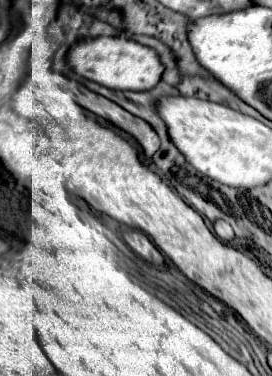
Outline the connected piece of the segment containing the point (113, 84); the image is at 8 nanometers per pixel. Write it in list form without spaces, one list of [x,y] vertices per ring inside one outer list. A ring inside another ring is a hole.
[[[100,36],[92,40],[82,40],[70,50],[68,56],[70,66],[84,78],[94,80],[102,86],[108,86],[112,90],[152,90],[164,72],[164,64],[160,62],[160,56],[134,40],[128,38],[114,38],[114,36]]]

